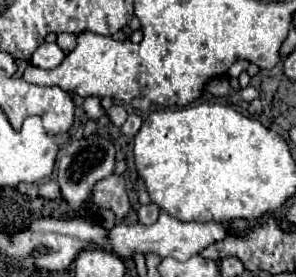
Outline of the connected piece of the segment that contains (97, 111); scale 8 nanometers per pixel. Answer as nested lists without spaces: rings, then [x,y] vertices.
[[[90,96],[90,98],[84,100],[84,112],[92,120],[98,120],[102,114],[106,114],[104,108],[102,108],[102,104],[100,104],[100,98],[96,98],[96,96]]]

